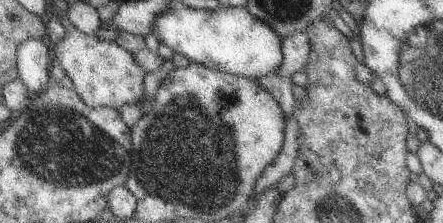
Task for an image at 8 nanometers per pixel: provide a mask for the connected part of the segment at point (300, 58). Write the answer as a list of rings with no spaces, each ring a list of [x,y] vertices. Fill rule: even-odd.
[[[307,29],[295,32],[283,40],[283,63],[276,73],[291,76],[304,71],[309,63],[311,40]]]

